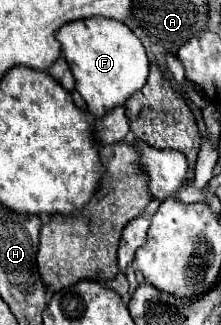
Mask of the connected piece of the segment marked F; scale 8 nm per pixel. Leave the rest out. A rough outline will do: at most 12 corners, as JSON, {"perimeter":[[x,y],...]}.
{"perimeter":[[104,16],[56,30],[96,118],[148,78],[146,50]]}

